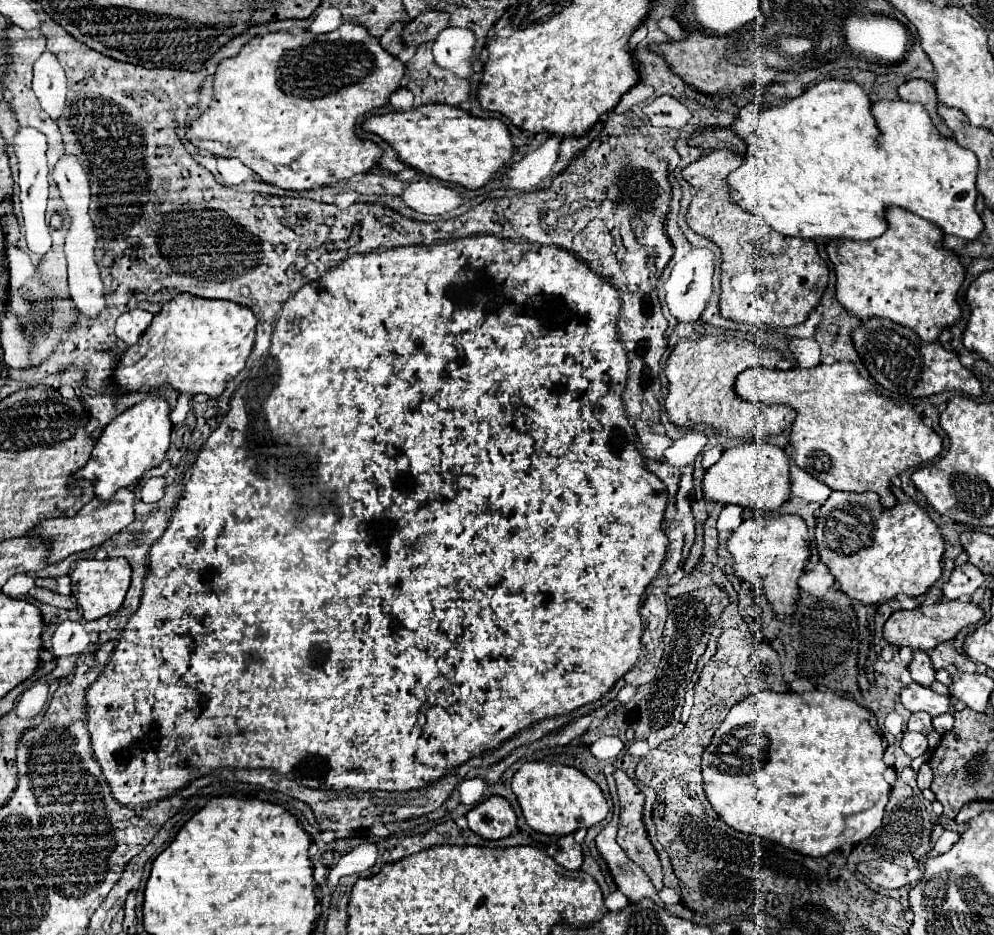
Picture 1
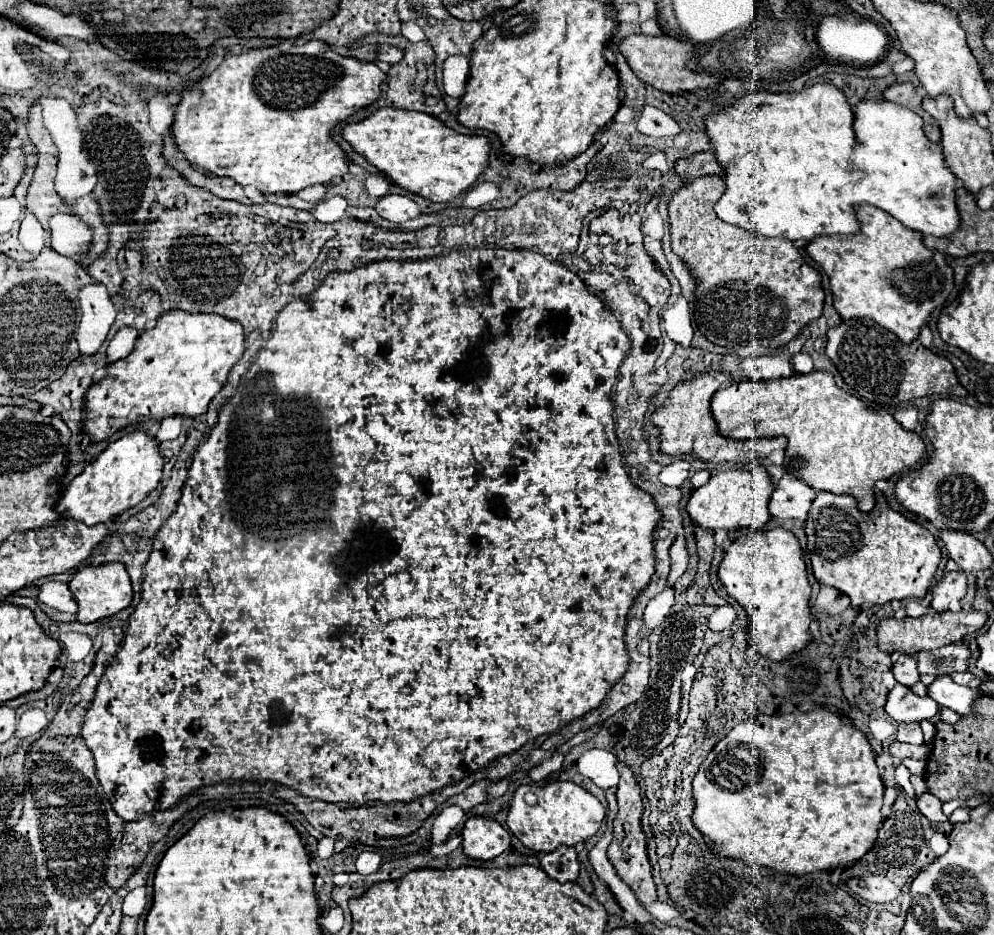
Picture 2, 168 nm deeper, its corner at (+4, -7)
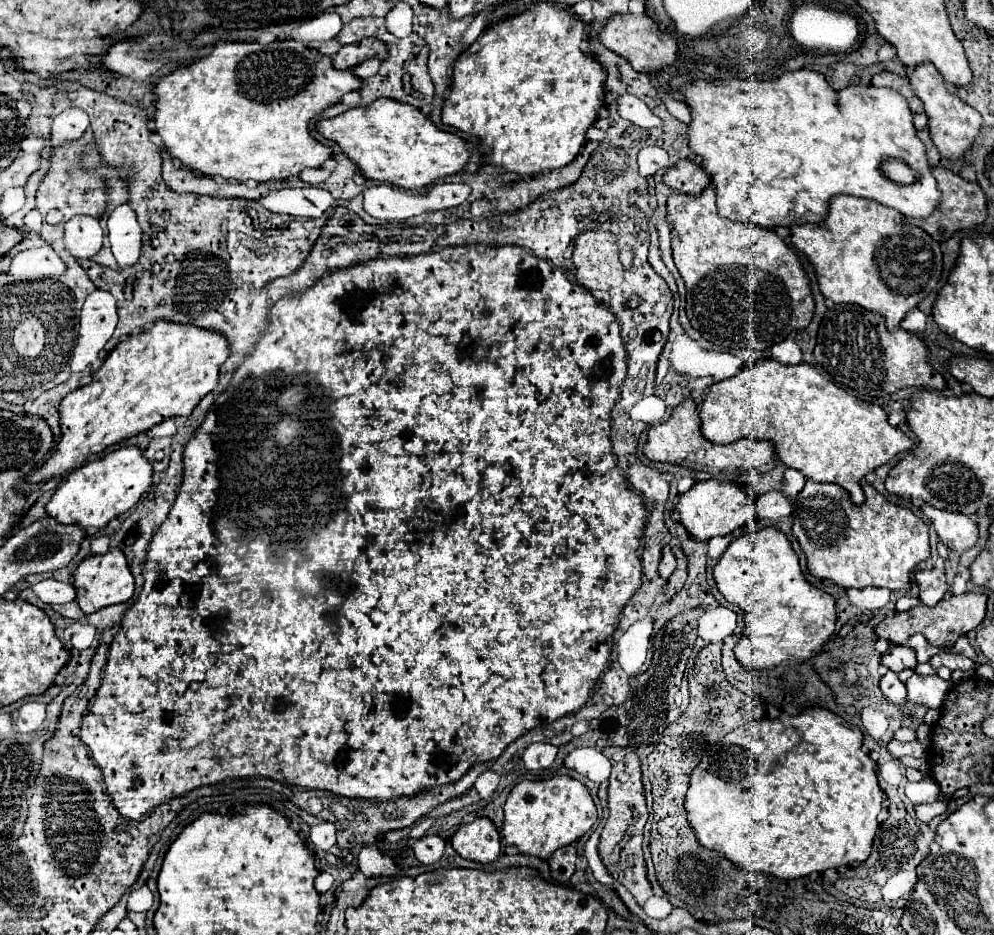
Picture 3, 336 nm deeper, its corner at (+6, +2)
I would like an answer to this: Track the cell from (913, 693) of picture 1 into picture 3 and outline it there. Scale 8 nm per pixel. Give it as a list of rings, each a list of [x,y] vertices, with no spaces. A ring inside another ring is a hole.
[[[886,672],[880,680],[880,690],[882,694],[892,700],[894,704],[906,704],[906,686],[898,680],[898,676],[894,672]]]

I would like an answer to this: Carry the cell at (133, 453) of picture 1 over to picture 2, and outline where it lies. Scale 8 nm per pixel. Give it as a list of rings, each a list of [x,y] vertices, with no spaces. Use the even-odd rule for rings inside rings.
[[[136,429],[110,443],[92,463],[84,467],[80,475],[70,481],[60,501],[56,503],[56,511],[76,521],[84,521],[86,525],[114,519],[124,509],[138,505],[150,491],[158,487],[162,479],[162,467],[164,461],[158,451],[158,441],[150,433]]]

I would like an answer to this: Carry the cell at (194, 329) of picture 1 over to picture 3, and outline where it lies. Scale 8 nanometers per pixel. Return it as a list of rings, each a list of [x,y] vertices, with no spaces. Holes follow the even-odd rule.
[[[164,320],[120,342],[100,370],[92,374],[90,384],[70,392],[60,402],[62,438],[50,458],[28,476],[28,482],[36,484],[66,476],[112,444],[146,432],[168,418],[190,416],[194,406],[216,388],[218,370],[228,354],[228,342],[222,334]]]

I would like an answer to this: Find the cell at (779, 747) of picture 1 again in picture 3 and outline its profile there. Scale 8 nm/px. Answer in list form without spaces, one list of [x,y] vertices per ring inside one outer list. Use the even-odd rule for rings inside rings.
[[[812,710],[812,712],[802,712],[796,716],[782,714],[776,720],[760,720],[752,722],[750,726],[742,726],[732,730],[720,744],[716,744],[704,758],[702,762],[694,768],[692,778],[690,778],[690,788],[686,792],[686,818],[690,826],[696,832],[698,842],[722,854],[726,860],[730,860],[736,868],[752,870],[752,872],[764,872],[772,874],[776,878],[802,878],[812,872],[824,872],[828,868],[840,868],[840,866],[856,866],[864,862],[870,856],[874,836],[878,832],[878,812],[882,810],[882,796],[884,792],[878,786],[876,780],[876,762],[868,758],[868,754],[862,752],[862,732],[860,728],[848,726],[842,722],[840,716],[832,714],[830,710]]]

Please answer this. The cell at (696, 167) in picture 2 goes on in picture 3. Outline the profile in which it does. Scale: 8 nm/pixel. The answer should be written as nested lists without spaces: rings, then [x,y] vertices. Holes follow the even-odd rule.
[[[680,160],[670,166],[662,180],[668,188],[692,196],[700,196],[700,192],[710,184],[710,176],[690,160]]]

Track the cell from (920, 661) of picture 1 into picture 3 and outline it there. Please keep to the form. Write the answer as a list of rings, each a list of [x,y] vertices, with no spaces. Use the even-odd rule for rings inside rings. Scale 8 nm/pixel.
[[[892,644],[884,654],[882,654],[882,664],[892,670],[892,672],[902,672],[906,668],[912,668],[918,664],[914,648],[910,646],[896,646]]]

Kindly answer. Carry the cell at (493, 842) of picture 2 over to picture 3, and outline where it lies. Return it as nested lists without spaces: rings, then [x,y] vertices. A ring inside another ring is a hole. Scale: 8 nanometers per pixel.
[[[476,818],[458,828],[452,836],[452,848],[466,860],[492,864],[502,854],[500,834],[488,818]]]

